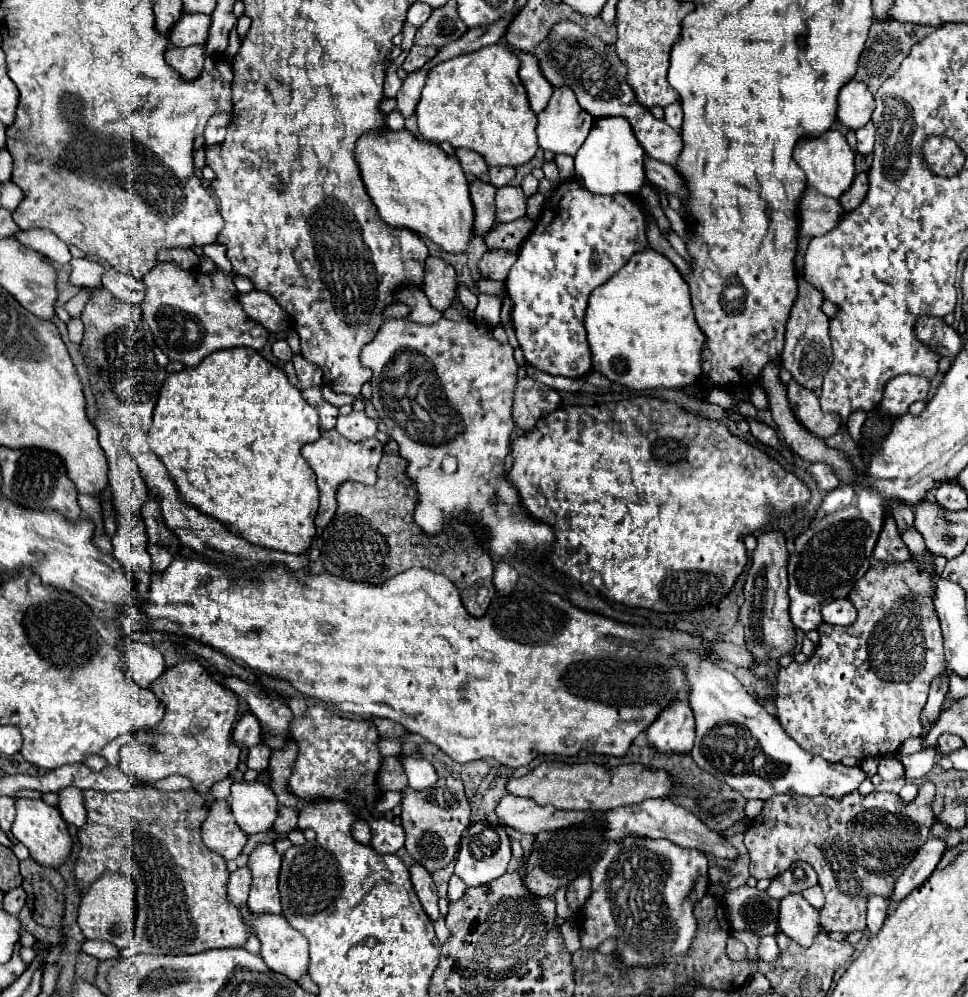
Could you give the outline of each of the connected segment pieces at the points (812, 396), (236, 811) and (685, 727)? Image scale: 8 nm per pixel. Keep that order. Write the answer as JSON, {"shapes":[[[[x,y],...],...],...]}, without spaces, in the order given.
{"shapes":[[[[793,379],[787,383],[787,393],[789,393],[791,409],[795,411],[797,419],[807,429],[811,429],[811,433],[815,433],[821,439],[827,439],[837,433],[841,421],[839,417],[835,417],[835,413],[821,411],[817,393],[811,393],[811,389],[803,389],[803,385],[795,385]]],[[[261,781],[231,785],[231,813],[247,835],[269,831],[277,819],[277,809],[275,793]]],[[[673,701],[647,727],[647,739],[659,753],[689,753],[695,741],[695,717],[687,701]]]]}

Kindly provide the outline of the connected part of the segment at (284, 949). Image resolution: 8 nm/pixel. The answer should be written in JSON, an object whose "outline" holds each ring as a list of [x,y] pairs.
{"outline":[[[249,913],[249,917],[243,917],[243,923],[253,929],[261,941],[261,957],[265,965],[277,973],[287,975],[289,979],[297,981],[303,973],[307,973],[309,953],[307,953],[307,939],[295,931],[281,915],[265,915],[265,913]]]}

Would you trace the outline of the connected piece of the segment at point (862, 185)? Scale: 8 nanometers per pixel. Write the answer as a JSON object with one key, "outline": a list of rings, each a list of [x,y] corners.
{"outline":[[[861,173],[861,175],[857,175],[855,177],[855,181],[851,183],[851,187],[839,197],[839,203],[843,205],[843,211],[847,213],[847,211],[853,211],[861,201],[863,201],[863,197],[865,197],[865,193],[867,193],[867,175],[865,173]]]}

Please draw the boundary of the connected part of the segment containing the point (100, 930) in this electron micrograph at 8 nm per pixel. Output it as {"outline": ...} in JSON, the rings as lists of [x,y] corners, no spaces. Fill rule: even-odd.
{"outline":[[[105,873],[91,885],[79,905],[79,927],[87,939],[109,941],[117,949],[125,949],[133,939],[135,927],[135,883],[127,875]]]}

